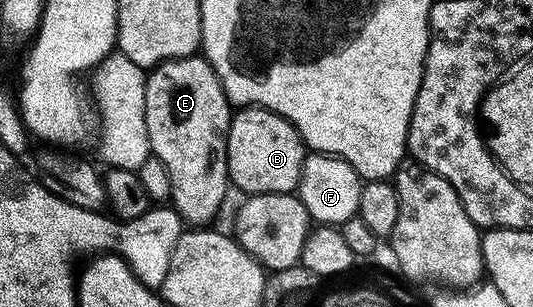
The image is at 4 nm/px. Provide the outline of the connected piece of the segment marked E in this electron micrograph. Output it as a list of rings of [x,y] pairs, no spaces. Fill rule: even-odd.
[[[195,57],[192,59],[177,59],[171,63],[164,63],[161,67],[153,68],[149,72],[146,81],[146,120],[148,121],[148,137],[150,138],[150,149],[153,158],[164,161],[168,169],[168,177],[172,177],[172,206],[187,224],[195,228],[202,229],[210,223],[222,211],[222,206],[226,203],[226,194],[232,191],[230,181],[230,170],[228,169],[228,137],[230,136],[230,126],[234,120],[235,112],[232,110],[232,104],[216,69],[210,64],[210,60],[205,57]]]

